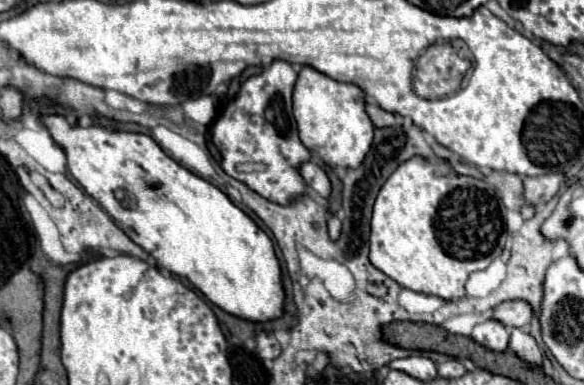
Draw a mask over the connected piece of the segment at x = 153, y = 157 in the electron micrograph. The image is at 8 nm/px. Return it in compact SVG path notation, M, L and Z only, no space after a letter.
M42 116L52 138L68 156L68 170L78 184L122 226L122 230L142 246L158 264L176 276L188 278L210 302L224 312L248 322L268 322L284 314L282 270L272 240L246 216L232 200L210 182L192 174L172 160L150 136L130 132L110 132L102 126L70 126L62 116Z

